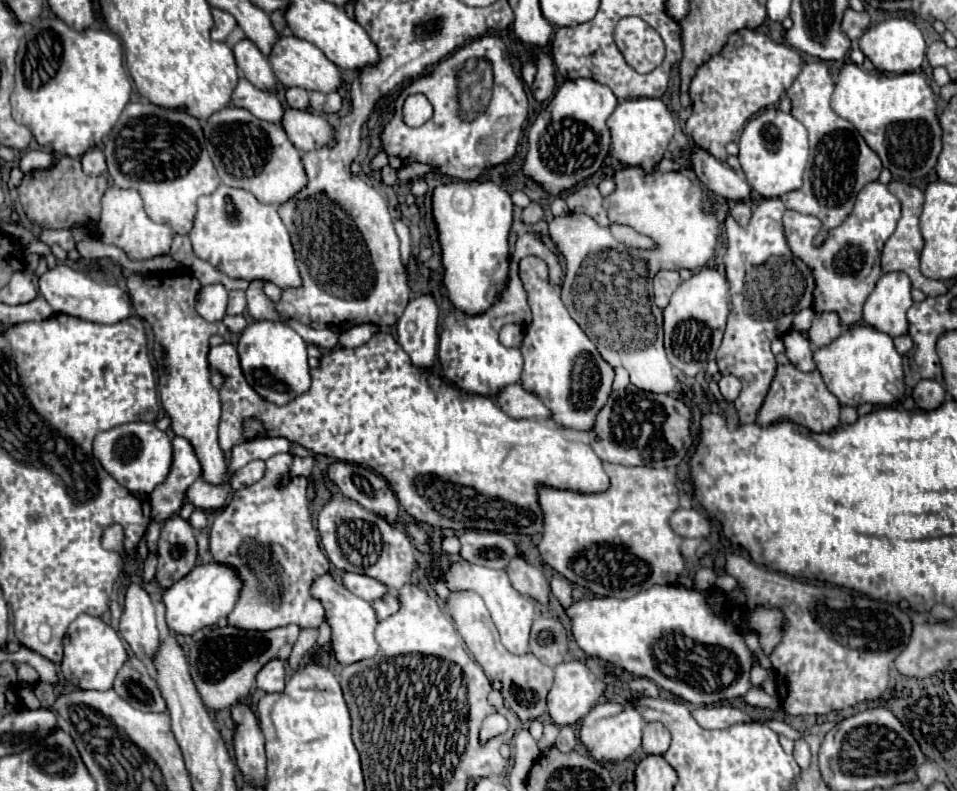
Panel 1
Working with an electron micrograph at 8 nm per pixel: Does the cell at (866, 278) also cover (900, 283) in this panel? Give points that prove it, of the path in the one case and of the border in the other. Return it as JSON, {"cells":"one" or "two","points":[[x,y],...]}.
{"cells":"two","points":[[863,322],[864,304],[866,303],[868,296],[870,296],[870,294],[874,291],[874,288],[876,287],[878,280],[883,276],[883,273]]}

